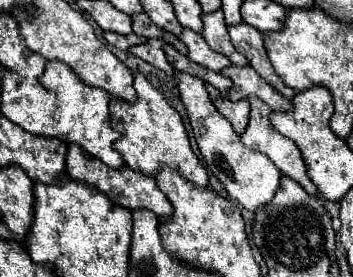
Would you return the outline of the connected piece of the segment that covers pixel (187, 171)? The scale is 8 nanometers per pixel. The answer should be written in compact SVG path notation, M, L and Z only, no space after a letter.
M135 75L135 91L137 91L137 103L125 103L115 101L111 103L111 127L113 131L121 133L121 137L115 141L115 149L123 155L125 165L129 165L133 171L141 171L143 175L157 175L163 167L177 169L179 175L183 175L187 181L191 181L195 187L205 189L209 185L209 175L205 167L199 163L197 155L191 151L189 137L185 131L185 125L181 121L181 115L165 101L165 97L145 79L145 75Z

